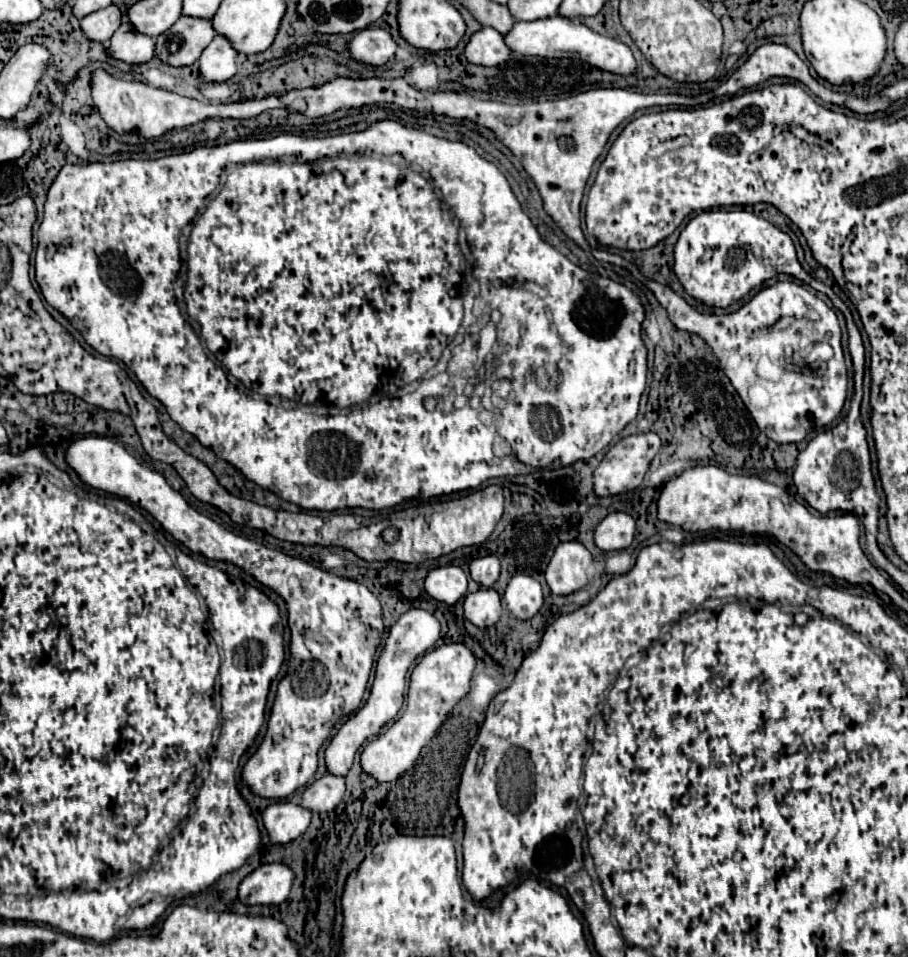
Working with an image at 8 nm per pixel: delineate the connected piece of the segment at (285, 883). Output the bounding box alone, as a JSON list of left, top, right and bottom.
[239,864,295,904]

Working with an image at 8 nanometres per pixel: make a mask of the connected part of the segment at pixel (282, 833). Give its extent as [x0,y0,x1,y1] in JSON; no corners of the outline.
[263,800,313,844]

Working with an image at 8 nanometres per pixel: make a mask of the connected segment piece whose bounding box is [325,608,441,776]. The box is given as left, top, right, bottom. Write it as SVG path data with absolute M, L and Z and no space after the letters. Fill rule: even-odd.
M413 608L413 610L405 612L395 622L395 626L389 630L389 638L385 642L385 650L383 650L383 654L377 660L375 682L373 682L369 700L365 702L365 706L359 712L355 712L339 728L339 732L333 736L331 744L325 750L325 762L327 762L327 770L331 774L345 776L349 772L349 768L353 766L353 760L355 760L357 750L371 736L377 736L379 730L399 714L399 710L403 706L403 692L405 692L405 676L407 676L407 670L415 662L417 656L421 656L423 652L427 652L427 650L431 650L435 646L439 634L441 634L439 620L433 614L429 614L427 610L421 610L421 608Z

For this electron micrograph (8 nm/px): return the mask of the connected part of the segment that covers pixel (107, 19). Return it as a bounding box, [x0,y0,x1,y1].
[81,4,121,44]

